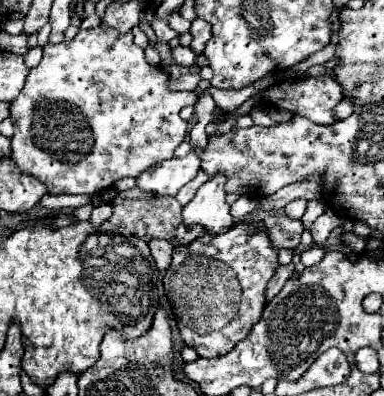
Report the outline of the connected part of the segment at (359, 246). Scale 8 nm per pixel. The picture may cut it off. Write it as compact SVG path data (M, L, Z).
M344 232L342 241L346 243L355 253L362 253L365 250L367 240L359 237L353 232Z

